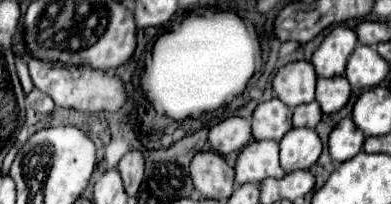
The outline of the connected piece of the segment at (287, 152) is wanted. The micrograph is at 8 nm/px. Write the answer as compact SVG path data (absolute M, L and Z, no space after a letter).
M292 128L280 140L280 166L286 174L308 170L320 156L322 142L310 128Z

